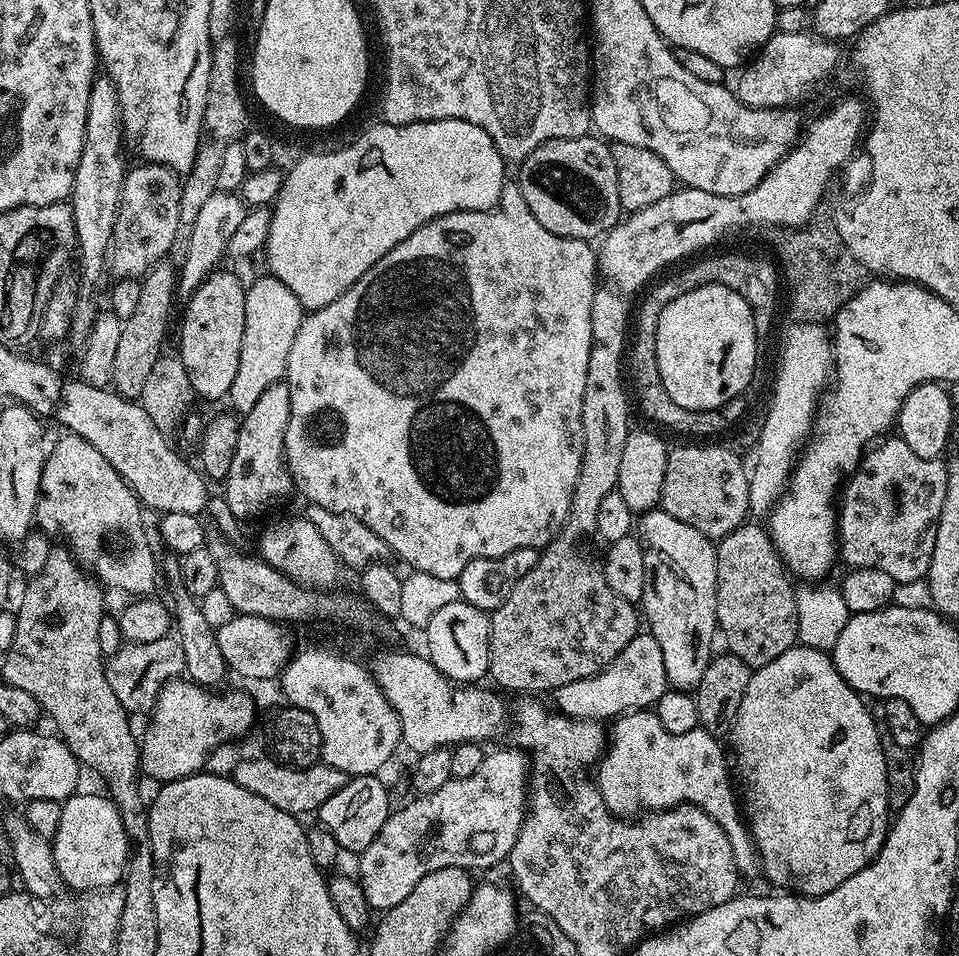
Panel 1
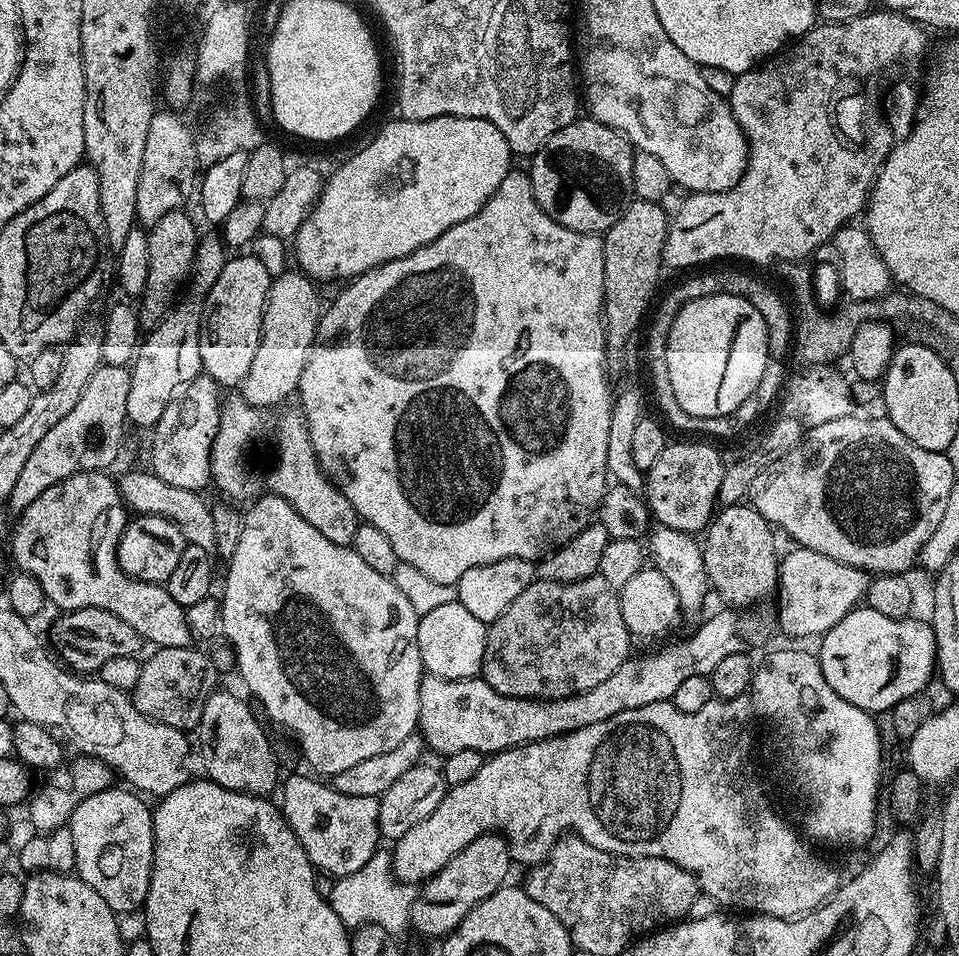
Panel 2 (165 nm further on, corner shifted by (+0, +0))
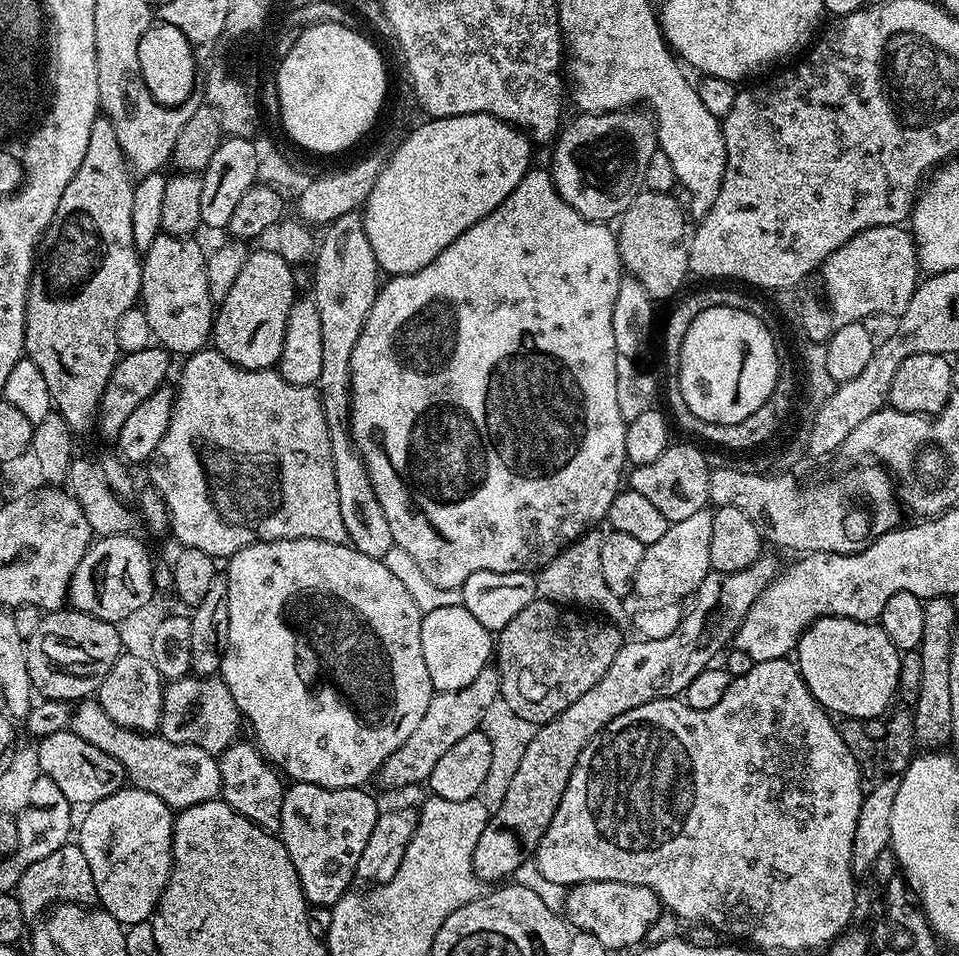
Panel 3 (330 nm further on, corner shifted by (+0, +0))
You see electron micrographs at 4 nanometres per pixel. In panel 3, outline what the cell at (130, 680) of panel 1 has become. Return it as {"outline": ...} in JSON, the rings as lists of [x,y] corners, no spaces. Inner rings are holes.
{"outline":[[[189,674],[181,680],[170,680],[163,685],[164,701],[161,708],[159,735],[172,743],[201,747],[213,754],[226,751],[237,743],[242,728],[242,717],[236,709],[234,698],[219,675],[201,678]]]}

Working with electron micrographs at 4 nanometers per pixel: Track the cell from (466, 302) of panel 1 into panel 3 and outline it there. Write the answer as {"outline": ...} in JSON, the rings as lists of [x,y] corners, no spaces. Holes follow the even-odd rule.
{"outline":[[[529,167],[528,173],[518,182],[518,186],[497,206],[486,218],[474,222],[470,230],[466,230],[430,266],[422,266],[422,270],[393,276],[385,279],[379,285],[374,306],[370,306],[370,314],[362,326],[362,334],[358,334],[358,342],[354,342],[354,354],[350,354],[350,366],[348,367],[348,382],[350,395],[348,398],[348,427],[350,439],[364,464],[364,471],[368,474],[368,481],[386,514],[386,522],[390,522],[390,534],[392,543],[397,548],[406,550],[414,562],[422,569],[422,574],[434,582],[439,588],[463,589],[466,578],[475,572],[530,572],[544,568],[556,557],[558,550],[564,549],[574,543],[587,529],[595,529],[607,517],[610,510],[610,502],[614,502],[617,492],[621,491],[620,475],[626,472],[626,442],[624,441],[624,429],[626,422],[622,414],[618,414],[618,386],[616,385],[616,355],[614,354],[614,298],[618,298],[618,286],[622,279],[622,265],[618,246],[616,245],[615,231],[607,223],[599,220],[586,220],[578,210],[574,210],[558,194],[558,190],[552,181],[551,171],[547,167]]]}

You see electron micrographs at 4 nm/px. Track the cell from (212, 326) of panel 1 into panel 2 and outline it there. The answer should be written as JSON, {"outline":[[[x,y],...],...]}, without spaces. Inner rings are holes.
{"outline":[[[233,256],[236,256],[233,260],[232,257],[225,259],[222,274],[218,274],[218,282],[210,286],[200,321],[202,372],[210,375],[224,390],[240,386],[250,370],[254,354],[258,351],[264,307],[274,279],[256,256]]]}

